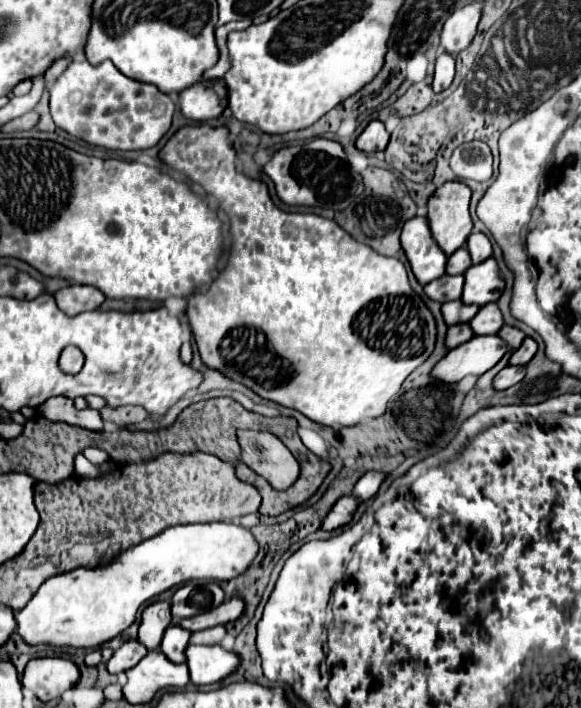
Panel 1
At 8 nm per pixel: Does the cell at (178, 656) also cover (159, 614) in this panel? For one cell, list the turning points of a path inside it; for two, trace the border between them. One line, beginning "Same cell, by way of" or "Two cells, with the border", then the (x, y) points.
Two cells, with the border (160, 645), (161, 641), (163, 640), (163, 635), (165, 634), (165, 631), (168, 629), (168, 626), (172, 625), (174, 622)

